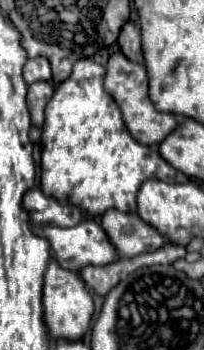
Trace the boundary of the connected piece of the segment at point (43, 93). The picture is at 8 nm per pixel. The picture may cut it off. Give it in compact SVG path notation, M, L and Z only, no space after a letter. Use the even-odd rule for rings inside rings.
M36 81L36 83L28 85L26 103L28 103L28 109L30 109L32 123L36 127L42 127L42 123L44 123L44 107L46 107L48 99L52 97L52 93L54 93L54 87L48 81Z

